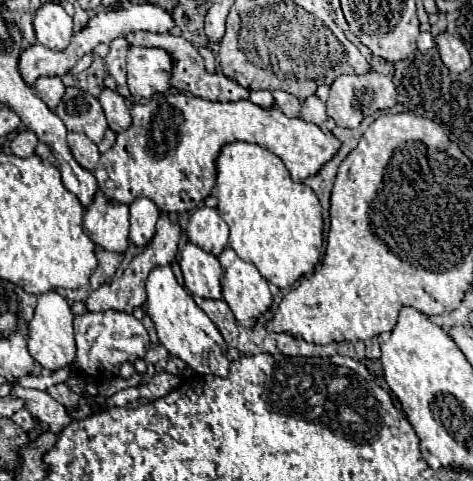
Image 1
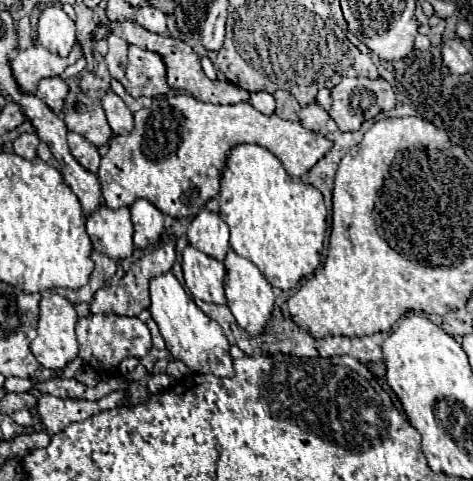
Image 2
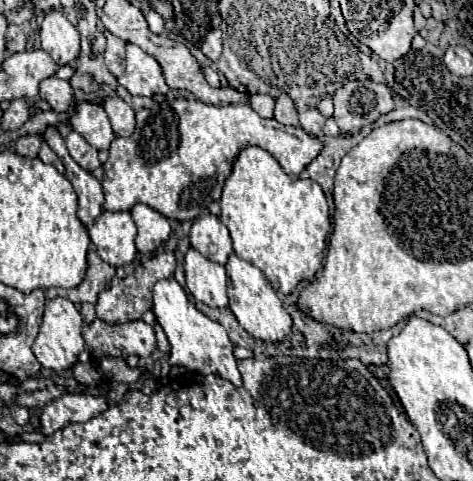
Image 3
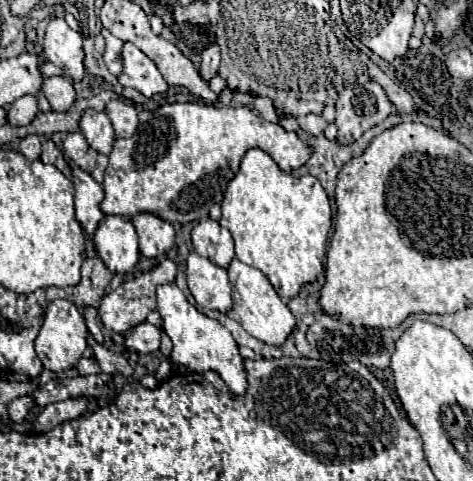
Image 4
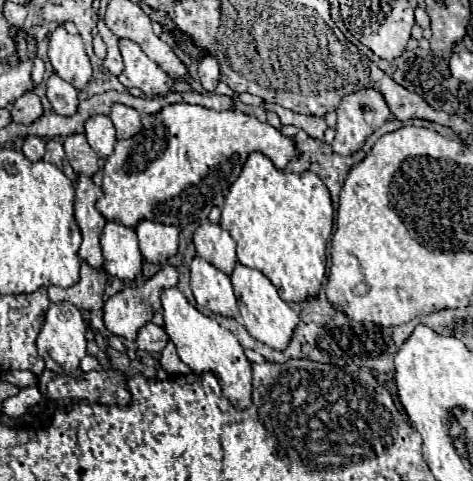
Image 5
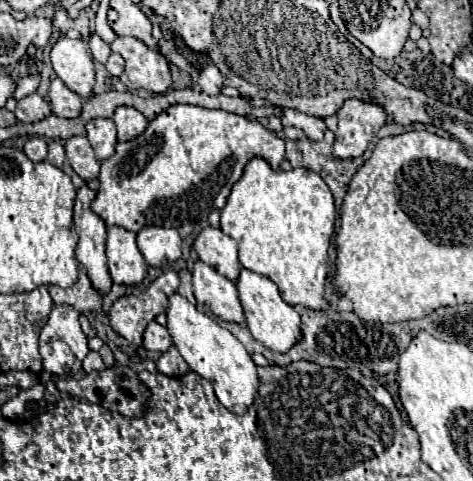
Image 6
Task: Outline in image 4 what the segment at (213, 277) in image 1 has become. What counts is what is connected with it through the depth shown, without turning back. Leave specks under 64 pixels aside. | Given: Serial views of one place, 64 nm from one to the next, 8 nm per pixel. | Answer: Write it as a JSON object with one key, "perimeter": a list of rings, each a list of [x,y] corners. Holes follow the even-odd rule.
{"perimeter":[[[192,252],[188,256],[188,288],[202,308],[230,312],[232,296],[230,296],[230,280],[224,268],[212,264],[208,258]]]}

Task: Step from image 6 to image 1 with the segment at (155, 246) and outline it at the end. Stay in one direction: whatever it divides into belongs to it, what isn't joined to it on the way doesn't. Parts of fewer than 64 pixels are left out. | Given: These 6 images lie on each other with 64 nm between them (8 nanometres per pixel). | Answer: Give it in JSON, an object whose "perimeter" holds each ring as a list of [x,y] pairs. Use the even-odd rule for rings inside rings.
{"perimeter":[[[136,198],[130,204],[130,242],[136,246],[146,246],[156,232],[156,220],[160,210],[148,198]]]}

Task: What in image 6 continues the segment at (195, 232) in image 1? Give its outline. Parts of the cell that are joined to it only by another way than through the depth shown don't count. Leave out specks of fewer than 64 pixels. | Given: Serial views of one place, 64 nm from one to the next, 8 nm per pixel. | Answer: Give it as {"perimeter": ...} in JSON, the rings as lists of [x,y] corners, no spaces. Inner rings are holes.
{"perimeter":[[[204,228],[194,240],[194,250],[198,252],[198,258],[216,268],[216,272],[228,276],[230,280],[236,280],[240,272],[238,244],[220,228]]]}

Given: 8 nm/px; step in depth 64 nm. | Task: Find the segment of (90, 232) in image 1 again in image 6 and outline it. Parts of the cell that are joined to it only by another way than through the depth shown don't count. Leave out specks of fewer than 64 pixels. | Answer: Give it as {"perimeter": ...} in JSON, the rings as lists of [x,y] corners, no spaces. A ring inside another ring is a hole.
{"perimeter":[[[110,226],[106,234],[106,256],[108,256],[108,270],[116,284],[140,284],[146,276],[148,264],[136,246],[136,234],[120,228]]]}

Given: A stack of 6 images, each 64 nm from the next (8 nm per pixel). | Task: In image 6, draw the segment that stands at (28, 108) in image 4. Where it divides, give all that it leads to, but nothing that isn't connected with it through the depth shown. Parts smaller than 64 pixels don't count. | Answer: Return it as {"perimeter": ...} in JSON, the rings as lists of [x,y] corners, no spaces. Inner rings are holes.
{"perimeter":[[[36,92],[18,100],[18,106],[14,110],[16,114],[16,120],[18,122],[24,122],[24,124],[30,124],[30,122],[36,122],[36,120],[42,120],[44,116],[48,116],[52,110],[50,110],[50,104],[44,102],[44,98],[40,98]]]}

